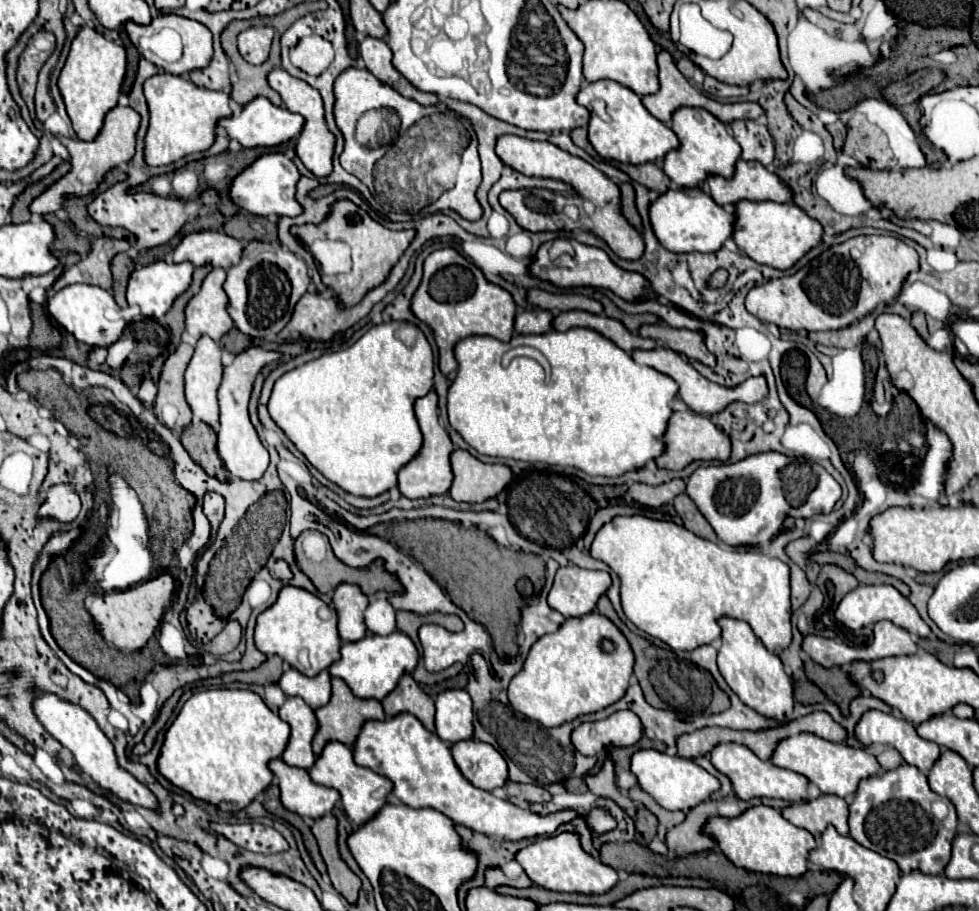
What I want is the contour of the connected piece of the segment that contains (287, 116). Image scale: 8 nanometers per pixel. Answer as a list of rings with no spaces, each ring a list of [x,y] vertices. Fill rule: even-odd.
[[[256,98],[250,104],[244,106],[244,110],[238,116],[230,116],[230,118],[222,118],[218,122],[220,128],[224,128],[228,132],[228,136],[232,140],[238,140],[242,146],[246,148],[256,148],[256,146],[278,146],[290,138],[296,138],[302,132],[304,126],[304,118],[300,114],[290,112],[288,108],[280,108],[274,106],[268,98]]]

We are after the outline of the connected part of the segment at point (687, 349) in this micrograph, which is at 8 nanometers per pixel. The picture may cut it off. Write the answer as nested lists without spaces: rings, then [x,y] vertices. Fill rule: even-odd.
[[[654,324],[654,326],[642,326],[640,336],[654,338],[660,346],[666,346],[678,354],[686,354],[692,360],[700,360],[706,366],[716,366],[716,356],[706,348],[700,332]]]

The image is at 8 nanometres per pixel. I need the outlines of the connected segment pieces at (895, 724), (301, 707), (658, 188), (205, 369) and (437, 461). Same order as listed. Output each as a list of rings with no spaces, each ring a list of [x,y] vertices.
[[[868,710],[868,714],[864,714],[860,726],[856,726],[856,738],[860,738],[864,746],[888,744],[896,748],[908,764],[922,772],[928,772],[942,754],[940,746],[920,738],[908,720],[878,710]]]
[[[286,698],[280,706],[280,718],[286,720],[292,728],[290,742],[282,754],[282,760],[288,766],[296,768],[312,768],[316,756],[312,752],[312,738],[318,730],[318,720],[314,710],[302,698]]]
[[[646,162],[646,164],[620,164],[620,170],[624,170],[632,180],[640,182],[642,186],[646,186],[648,190],[654,190],[658,194],[664,194],[670,188],[670,178],[664,174],[664,170],[660,168],[660,164],[656,162]]]
[[[200,338],[184,373],[185,397],[194,418],[218,428],[218,386],[222,382],[222,350],[212,338]]]
[[[434,390],[428,392],[428,396],[418,398],[414,403],[414,411],[420,430],[424,434],[424,446],[418,452],[418,456],[408,462],[400,474],[398,474],[398,488],[406,498],[428,498],[434,494],[446,494],[452,486],[454,474],[452,474],[452,466],[450,466],[450,454],[454,452],[454,444],[448,436],[448,432],[440,426],[438,422],[438,396]]]

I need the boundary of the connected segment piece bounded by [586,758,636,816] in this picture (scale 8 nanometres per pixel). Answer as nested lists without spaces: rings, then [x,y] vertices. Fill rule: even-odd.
[[[608,758],[604,762],[604,766],[600,768],[598,774],[594,776],[586,776],[586,784],[590,788],[590,792],[594,792],[600,798],[610,798],[614,800],[618,806],[622,806],[626,810],[628,816],[636,814],[636,806],[628,796],[622,796],[622,792],[618,790],[618,786],[614,784],[614,760]]]

